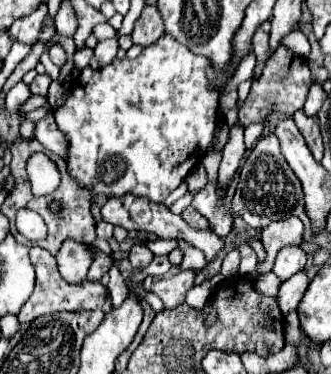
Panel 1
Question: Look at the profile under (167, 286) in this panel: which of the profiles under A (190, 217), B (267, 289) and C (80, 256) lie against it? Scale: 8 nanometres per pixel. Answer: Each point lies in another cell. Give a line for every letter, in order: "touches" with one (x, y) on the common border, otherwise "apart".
A: apart
B: apart
C: apart

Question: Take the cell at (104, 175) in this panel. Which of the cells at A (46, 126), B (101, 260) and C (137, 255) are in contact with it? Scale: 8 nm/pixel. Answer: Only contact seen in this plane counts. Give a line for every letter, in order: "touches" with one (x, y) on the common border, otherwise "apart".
A: touches (61, 132)
B: apart
C: apart

